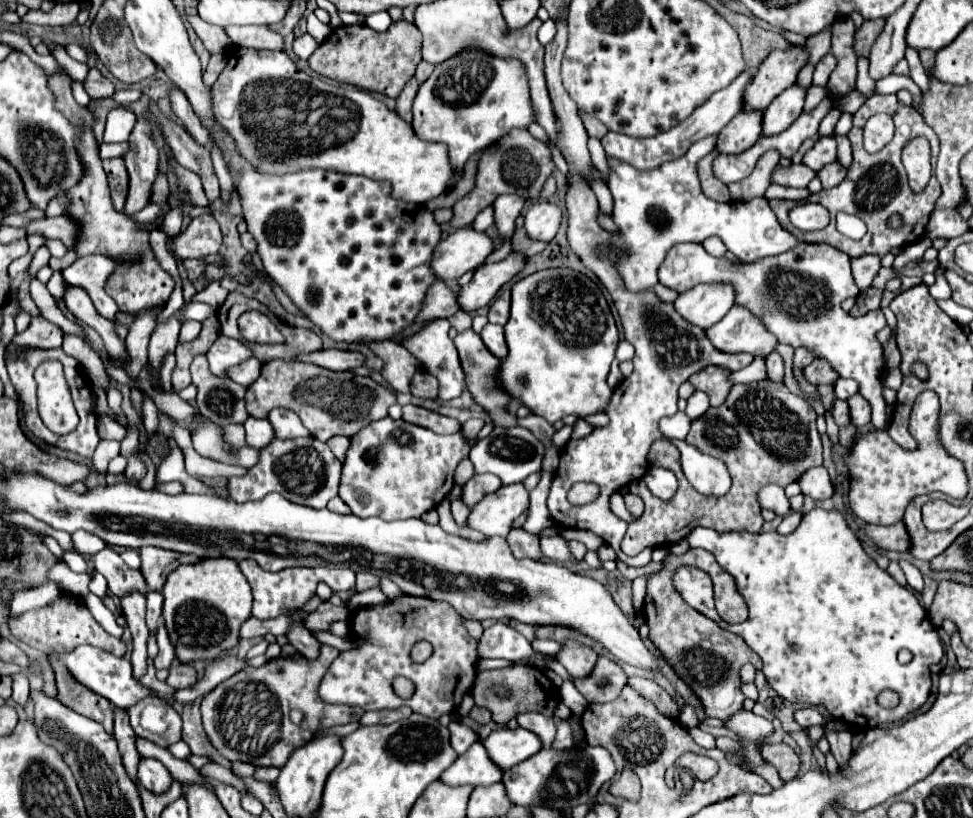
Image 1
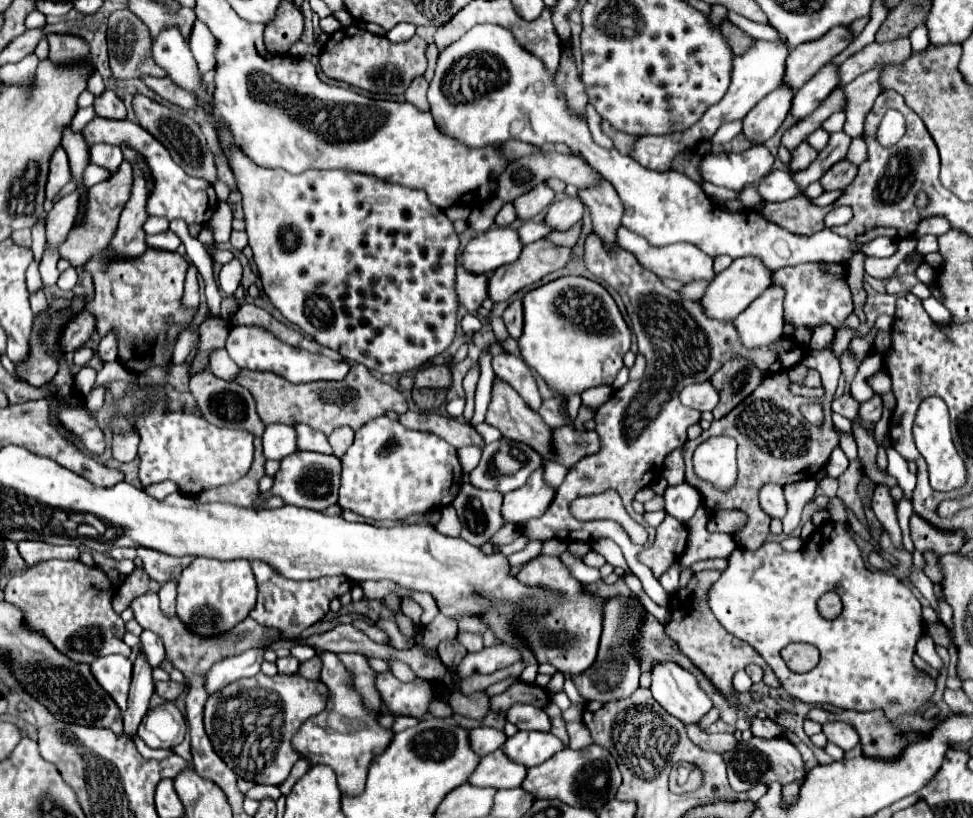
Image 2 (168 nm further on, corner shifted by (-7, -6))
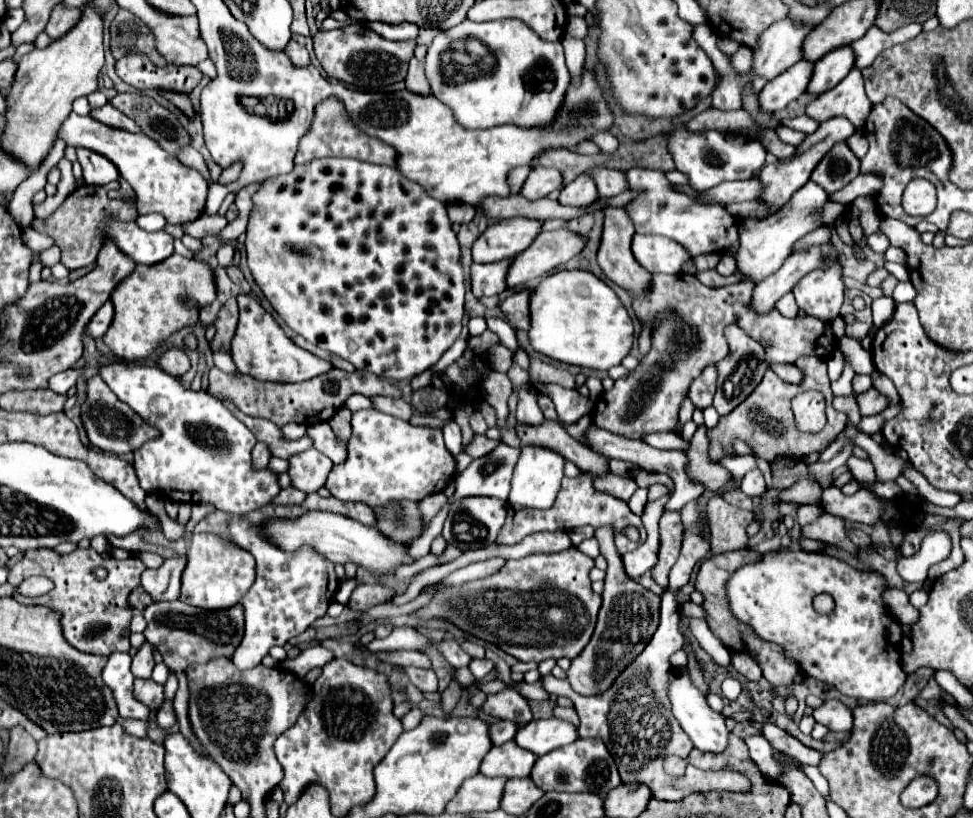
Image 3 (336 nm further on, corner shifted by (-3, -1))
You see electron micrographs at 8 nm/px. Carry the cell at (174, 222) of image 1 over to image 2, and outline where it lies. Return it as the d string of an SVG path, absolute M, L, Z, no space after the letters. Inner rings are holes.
M167 230L165 234L147 236L145 244L147 244L147 248L159 248L159 250L169 250L169 252L175 252L175 250L179 248L181 240L179 240L175 234L171 234L171 232Z

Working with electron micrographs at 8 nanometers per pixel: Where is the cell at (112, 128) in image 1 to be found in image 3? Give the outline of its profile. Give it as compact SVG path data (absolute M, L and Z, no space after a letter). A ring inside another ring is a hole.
M85 147L77 149L77 161L83 167L83 177L85 183L89 185L107 185L119 177L117 167L109 163L103 155L97 155L97 151L89 151Z

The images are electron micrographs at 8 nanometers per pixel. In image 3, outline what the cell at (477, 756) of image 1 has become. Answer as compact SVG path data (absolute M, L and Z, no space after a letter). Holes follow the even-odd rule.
M509 741L505 745L493 747L483 763L481 763L481 775L487 777L529 777L529 771L537 757L533 757L527 749L521 749L515 741Z

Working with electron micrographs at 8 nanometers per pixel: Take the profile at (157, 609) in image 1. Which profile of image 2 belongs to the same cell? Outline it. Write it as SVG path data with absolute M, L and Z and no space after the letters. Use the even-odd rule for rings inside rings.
M143 630L141 648L143 648L143 654L145 654L149 666L151 668L159 668L161 662L165 660L165 650L161 648L161 640L157 640L157 636L153 636L153 632Z

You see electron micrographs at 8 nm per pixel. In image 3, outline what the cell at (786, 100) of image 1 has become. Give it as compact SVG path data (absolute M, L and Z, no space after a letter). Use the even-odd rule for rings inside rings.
M849 45L829 51L823 59L819 59L815 63L813 75L811 75L811 81L809 81L805 93L821 95L821 93L833 89L839 81L845 79L845 75L851 69L853 69L853 51Z

